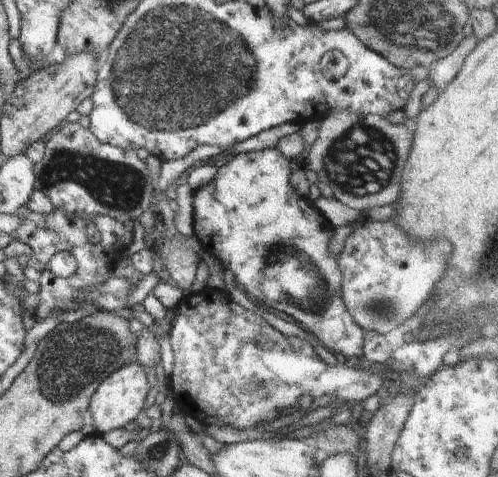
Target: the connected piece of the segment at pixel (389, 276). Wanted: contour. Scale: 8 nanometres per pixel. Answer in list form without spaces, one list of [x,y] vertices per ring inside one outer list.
[[[361,219],[360,224],[356,224],[346,238],[344,250],[336,256],[342,274],[342,295],[346,309],[362,330],[367,329],[384,337],[413,316],[424,316],[429,308],[426,300],[432,296],[436,282],[446,270],[448,254],[450,244],[446,240],[422,246],[414,244],[406,236],[406,232],[396,228],[390,220],[373,222],[370,219]]]

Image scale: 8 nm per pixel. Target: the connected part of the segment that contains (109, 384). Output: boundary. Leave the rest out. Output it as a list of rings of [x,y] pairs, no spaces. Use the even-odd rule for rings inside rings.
[[[137,362],[129,363],[110,377],[104,378],[89,403],[91,417],[87,421],[94,426],[94,433],[102,436],[122,429],[126,424],[141,416],[148,392],[150,392],[150,384],[147,382],[146,371]]]

